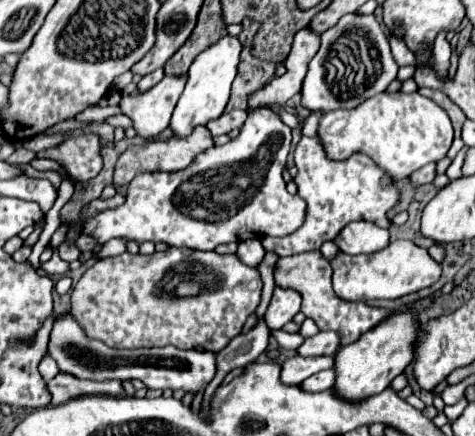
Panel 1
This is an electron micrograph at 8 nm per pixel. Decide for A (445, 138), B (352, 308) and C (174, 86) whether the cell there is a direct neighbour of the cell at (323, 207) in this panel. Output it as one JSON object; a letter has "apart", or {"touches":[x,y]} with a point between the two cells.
{"A":{"touches":[352,155]},"B":{"touches":[299,253]},"C":"apart"}

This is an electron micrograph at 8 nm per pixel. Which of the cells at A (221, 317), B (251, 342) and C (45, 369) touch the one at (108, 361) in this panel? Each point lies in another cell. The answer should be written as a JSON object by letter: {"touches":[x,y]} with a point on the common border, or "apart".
{"A":{"touches":[134,348]},"B":{"touches":[215,371]},"C":{"touches":[55,362]}}

